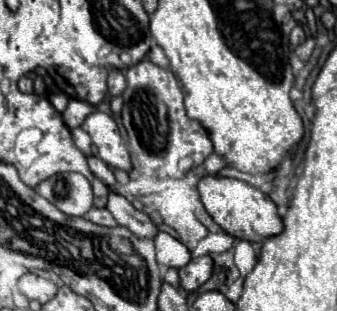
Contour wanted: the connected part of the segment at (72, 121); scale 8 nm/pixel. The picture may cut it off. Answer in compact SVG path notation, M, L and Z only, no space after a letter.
M70 100L68 102L68 108L64 110L64 114L62 114L62 118L66 120L66 126L68 128L76 128L76 126L80 126L78 122L82 122L90 112L94 112L96 108L92 106L92 104L88 104L88 102L82 102L82 100Z

